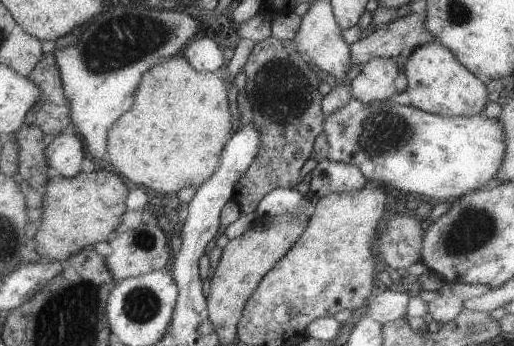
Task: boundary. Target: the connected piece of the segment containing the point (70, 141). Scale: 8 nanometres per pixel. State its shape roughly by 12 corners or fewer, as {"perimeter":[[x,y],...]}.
{"perimeter":[[78,135],[47,138],[51,173],[70,178],[80,171],[85,149]]}

